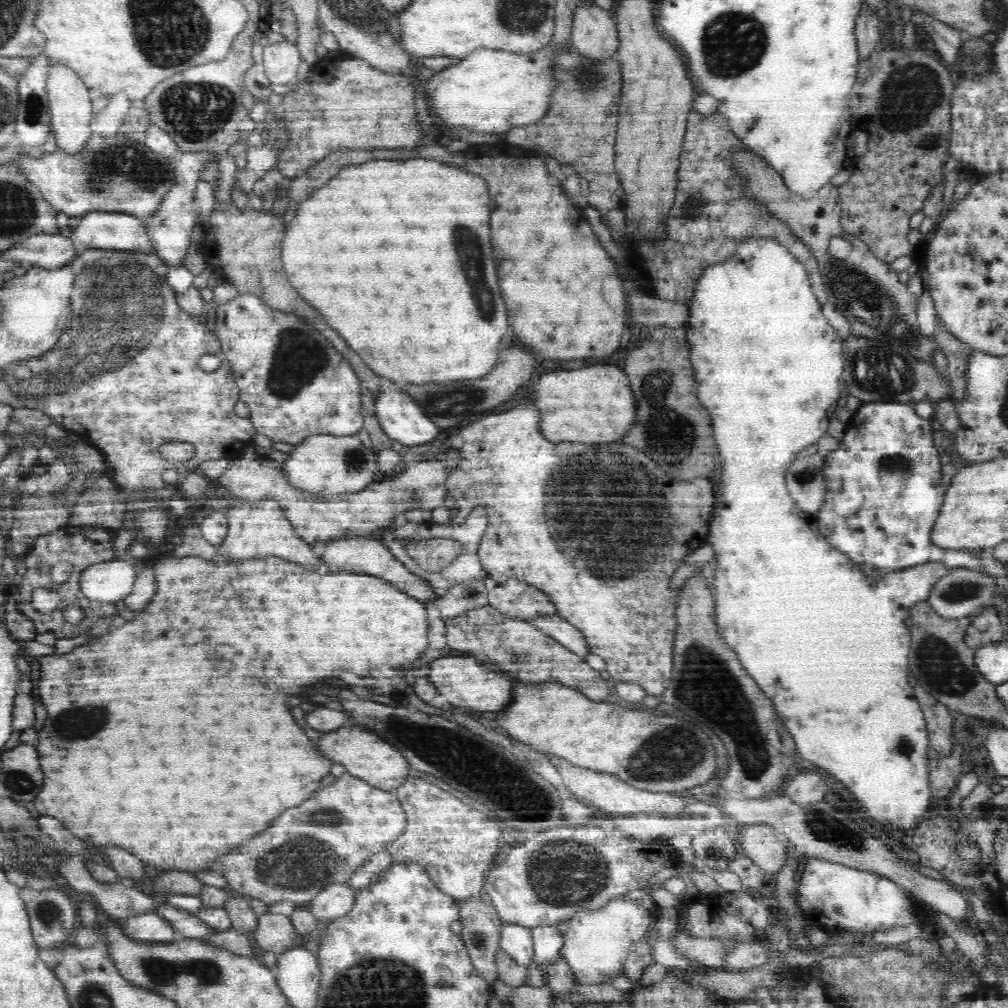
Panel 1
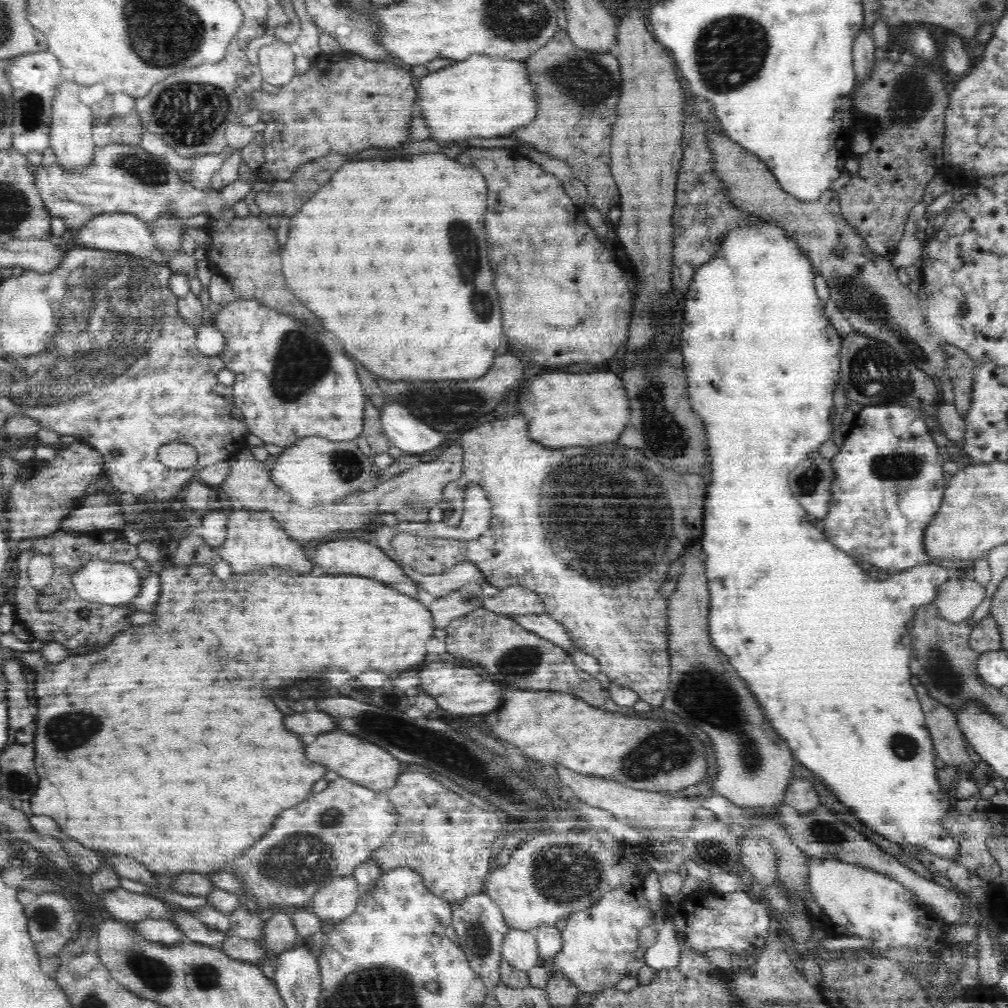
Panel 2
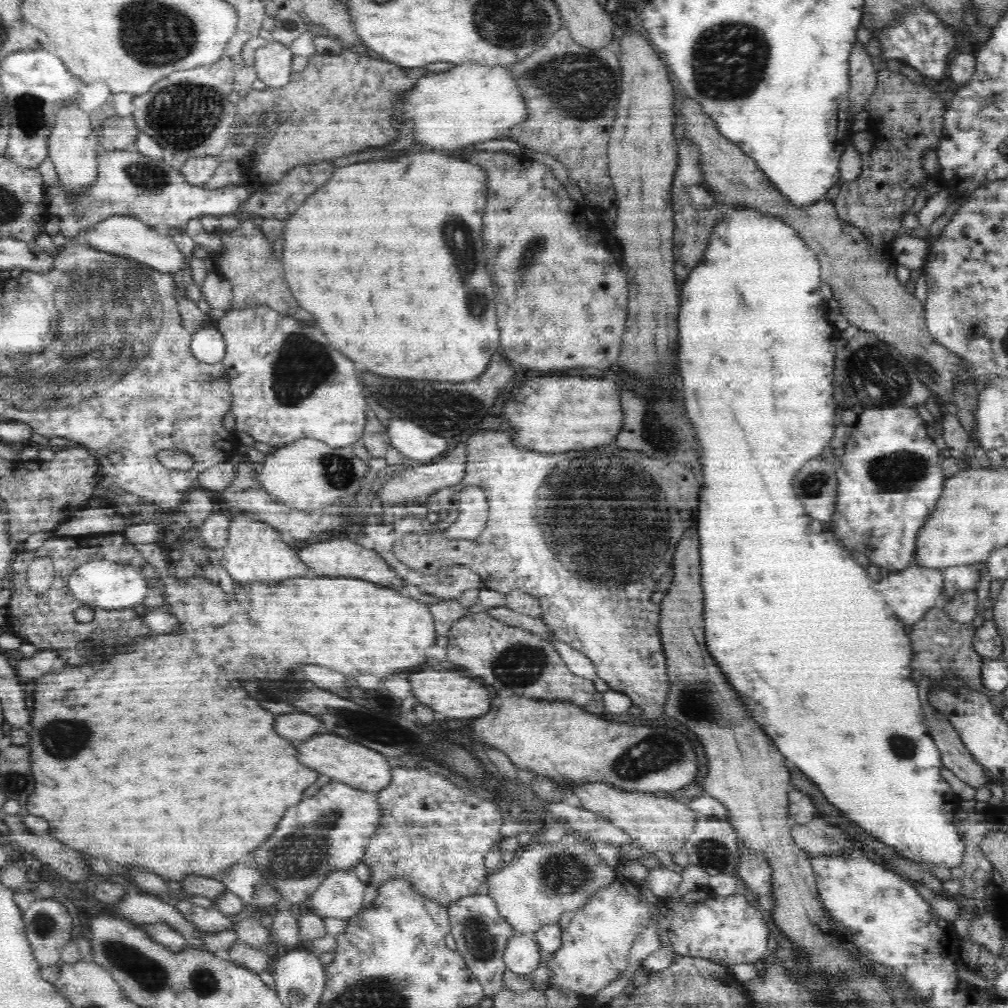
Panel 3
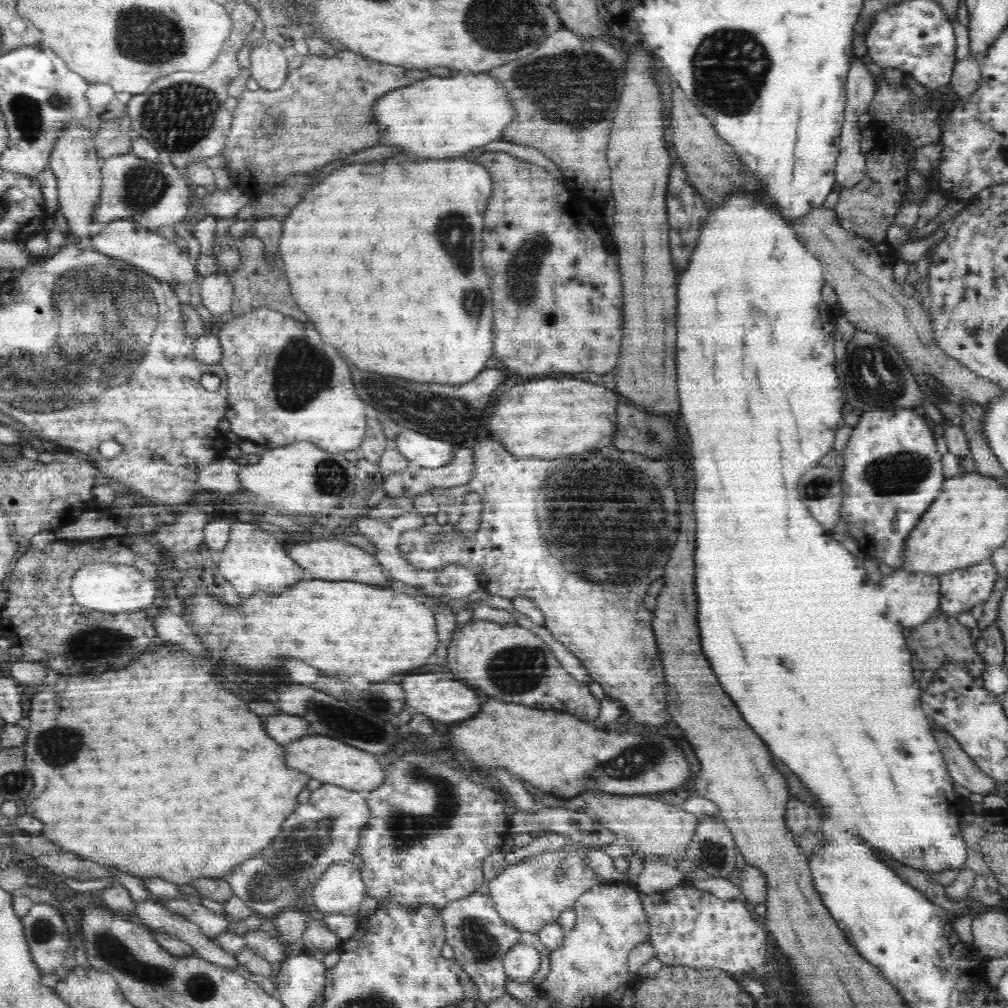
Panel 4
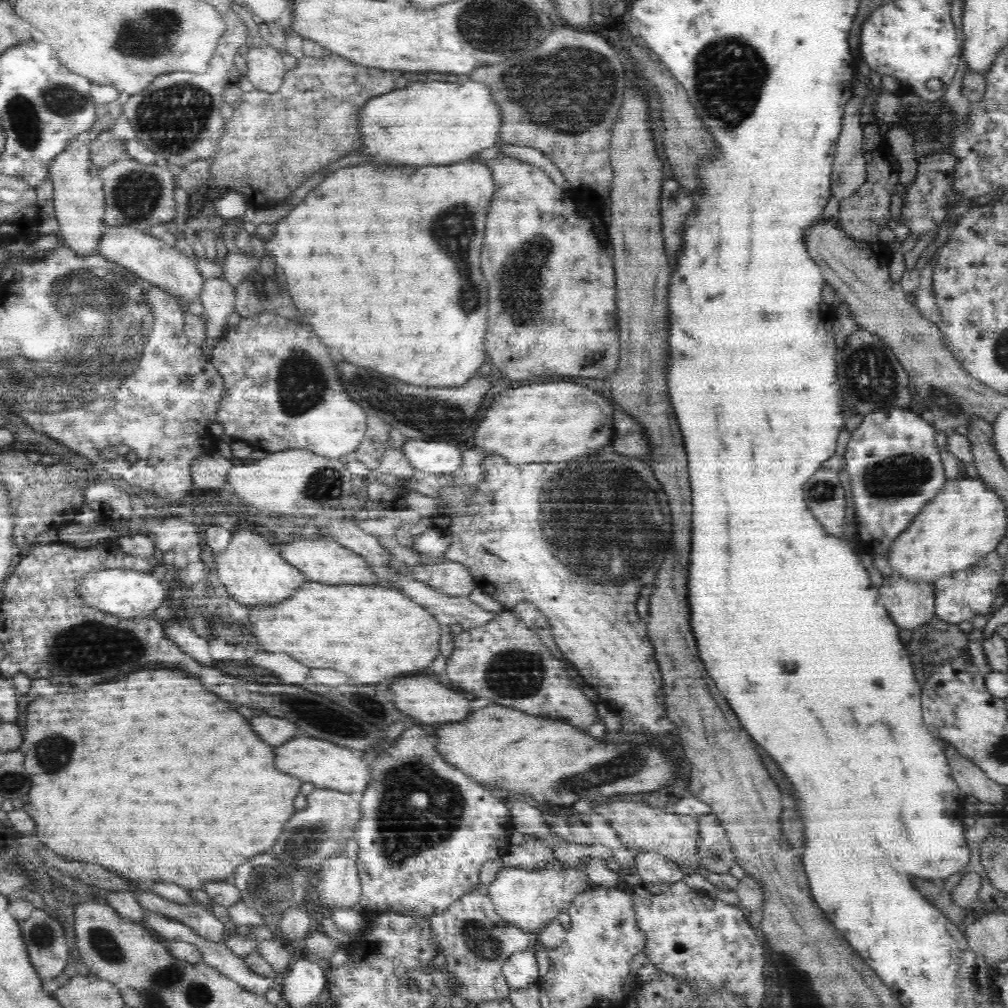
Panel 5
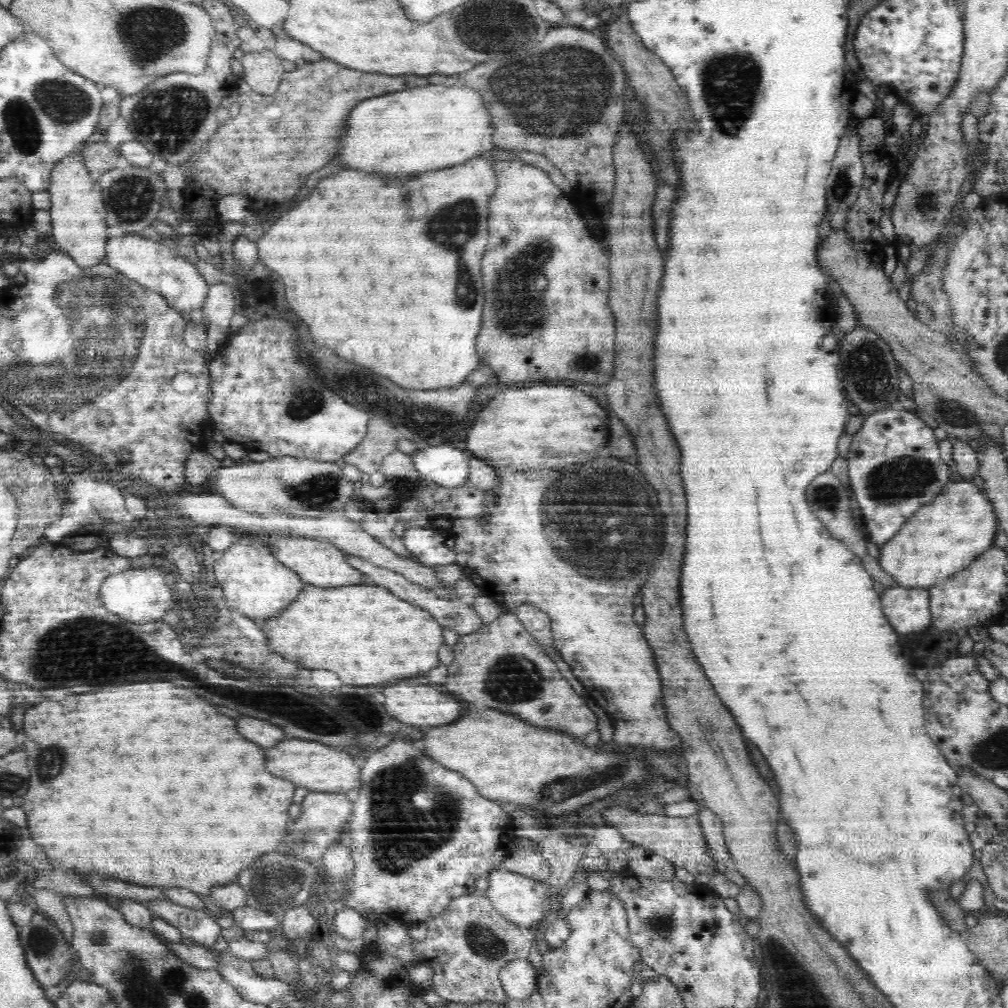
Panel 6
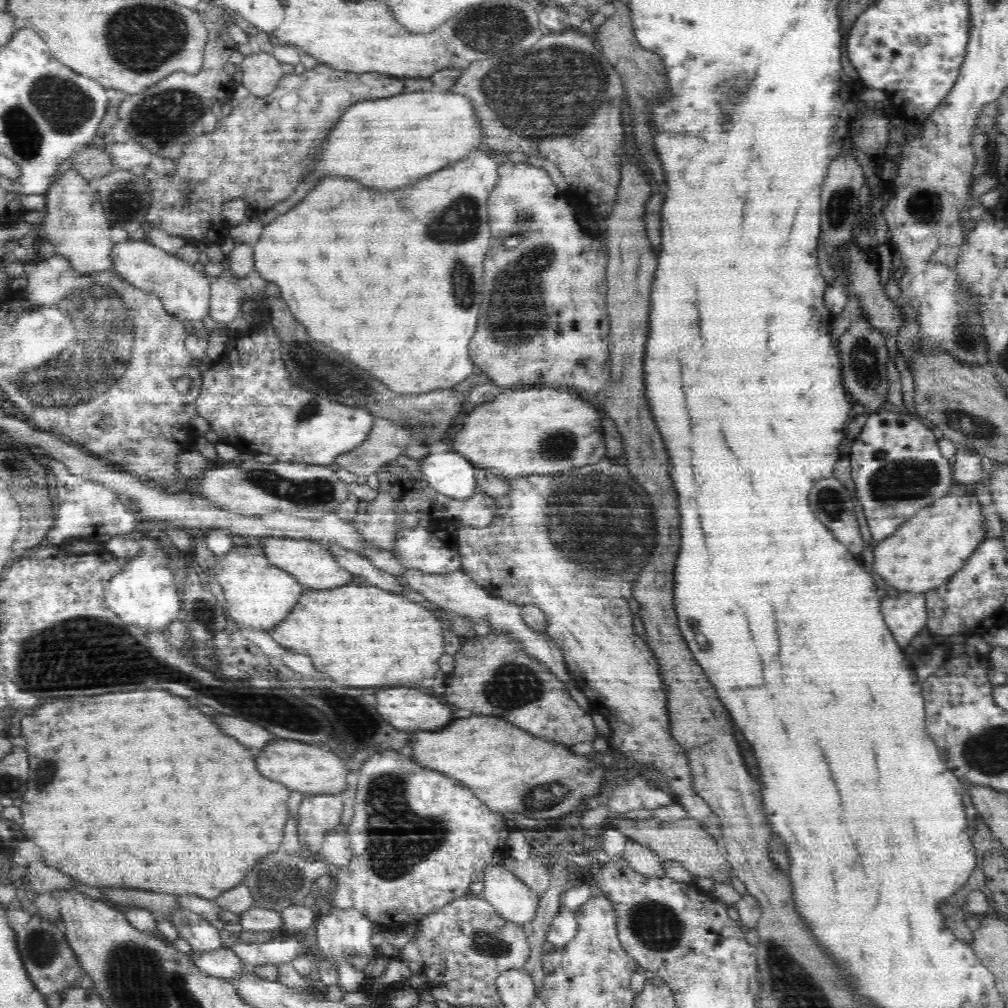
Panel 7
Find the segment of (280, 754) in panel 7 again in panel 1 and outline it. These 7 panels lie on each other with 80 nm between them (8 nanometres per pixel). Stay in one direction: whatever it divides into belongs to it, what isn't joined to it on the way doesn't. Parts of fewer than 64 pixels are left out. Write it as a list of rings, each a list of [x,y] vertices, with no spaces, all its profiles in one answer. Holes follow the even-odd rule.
[[[344,726],[324,733],[317,743],[321,748],[321,754],[332,759],[333,764],[342,764],[346,774],[365,779],[366,782],[382,790],[395,790],[406,782],[406,778],[410,778],[415,773],[399,748],[394,747],[394,744],[380,737],[376,731],[369,730],[368,727]]]

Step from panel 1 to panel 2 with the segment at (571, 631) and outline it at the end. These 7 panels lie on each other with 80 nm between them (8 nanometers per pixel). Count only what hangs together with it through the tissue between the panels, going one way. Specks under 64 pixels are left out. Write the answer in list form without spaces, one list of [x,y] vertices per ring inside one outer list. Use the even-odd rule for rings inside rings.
[[[525,614],[512,617],[514,622],[524,626],[526,630],[534,631],[538,636],[557,644],[564,650],[575,648],[566,634],[562,624],[558,624],[552,616],[542,614]]]

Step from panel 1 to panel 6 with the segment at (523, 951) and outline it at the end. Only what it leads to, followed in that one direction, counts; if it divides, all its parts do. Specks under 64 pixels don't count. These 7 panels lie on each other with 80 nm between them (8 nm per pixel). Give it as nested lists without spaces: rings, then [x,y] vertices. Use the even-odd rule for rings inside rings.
[[[526,959],[510,962],[500,970],[499,976],[505,995],[514,1001],[525,1000],[542,983],[541,976]]]

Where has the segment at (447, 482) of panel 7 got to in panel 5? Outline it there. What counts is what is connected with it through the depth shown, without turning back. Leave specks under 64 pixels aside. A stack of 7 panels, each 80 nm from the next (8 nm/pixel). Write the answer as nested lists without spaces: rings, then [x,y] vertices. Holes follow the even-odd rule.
[[[407,438],[405,445],[401,448],[415,470],[434,474],[440,480],[460,471],[462,467],[462,447],[452,446],[450,442]]]

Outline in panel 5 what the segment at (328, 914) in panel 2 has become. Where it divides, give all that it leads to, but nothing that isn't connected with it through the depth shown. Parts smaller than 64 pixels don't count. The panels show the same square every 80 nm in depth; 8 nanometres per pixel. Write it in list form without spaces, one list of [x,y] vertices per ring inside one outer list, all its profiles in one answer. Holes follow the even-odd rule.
[[[344,854],[332,856],[324,862],[315,885],[319,892],[319,908],[326,908],[326,911],[357,908],[361,893],[357,863]]]

